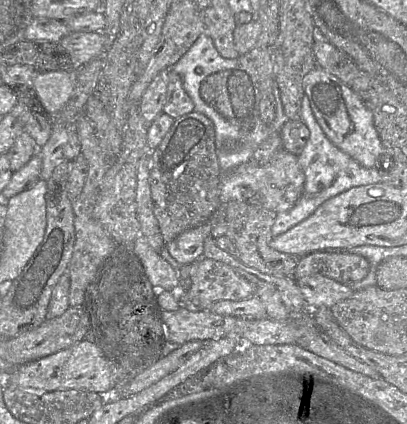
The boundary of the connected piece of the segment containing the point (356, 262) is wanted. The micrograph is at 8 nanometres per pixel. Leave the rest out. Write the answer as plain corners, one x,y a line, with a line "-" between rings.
318,251
300,257
293,278
322,275
341,284
350,284
364,279
369,267
368,260
361,255
345,251

